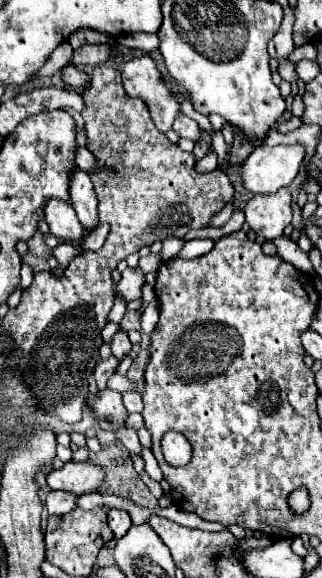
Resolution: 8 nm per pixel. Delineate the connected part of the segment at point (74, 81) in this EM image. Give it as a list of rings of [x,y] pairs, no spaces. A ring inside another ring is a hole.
[[[67,64],[67,66],[61,68],[61,78],[63,78],[63,82],[65,82],[67,86],[71,86],[71,88],[83,88],[85,82],[87,82],[87,74],[75,70],[73,64]]]

